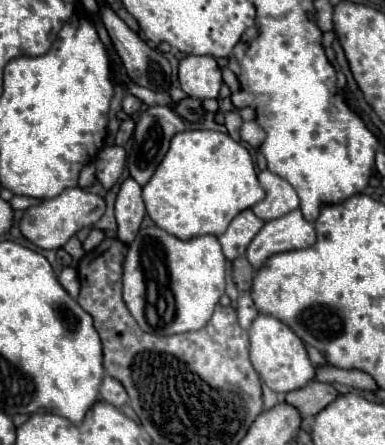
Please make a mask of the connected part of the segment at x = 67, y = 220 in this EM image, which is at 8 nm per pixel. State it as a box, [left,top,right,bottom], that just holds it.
[20,187,104,249]

